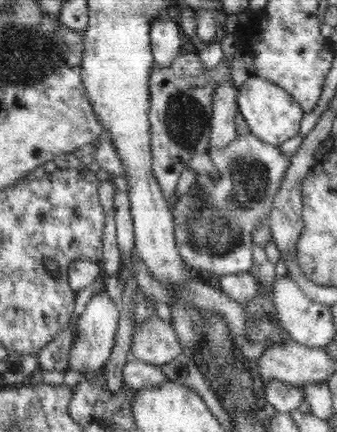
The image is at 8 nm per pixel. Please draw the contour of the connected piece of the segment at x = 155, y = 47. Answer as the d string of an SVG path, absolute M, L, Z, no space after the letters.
M162 16L153 19L150 27L150 44L156 67L170 67L185 43L181 27L174 21Z

